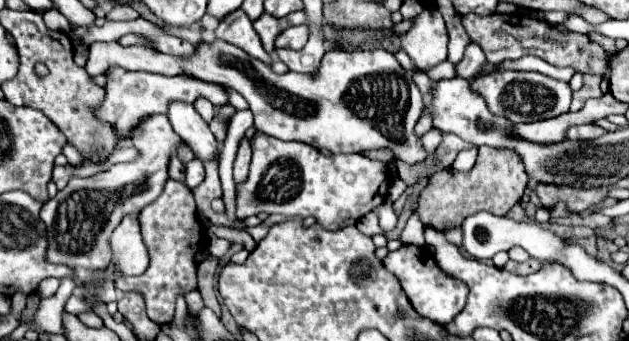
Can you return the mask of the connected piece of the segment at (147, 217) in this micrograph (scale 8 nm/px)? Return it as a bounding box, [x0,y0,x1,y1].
[114,180,208,324]

